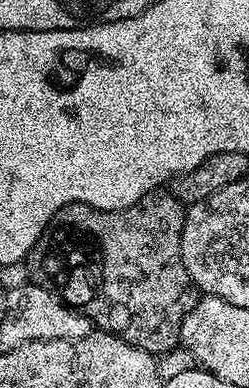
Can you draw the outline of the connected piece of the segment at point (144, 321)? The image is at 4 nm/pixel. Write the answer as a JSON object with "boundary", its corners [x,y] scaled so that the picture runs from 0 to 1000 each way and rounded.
{"boundary":[[[667,492],[598,497],[578,513],[562,513],[510,539],[390,539],[365,528],[265,528],[209,562],[201,588],[169,598],[169,613],[129,637],[112,665],[116,722],[133,732],[177,740],[193,753],[221,755],[285,796],[309,796],[317,807],[337,809],[406,856],[458,858],[482,874],[498,874],[514,884],[530,884],[546,894],[562,894],[578,905],[622,915],[671,910],[719,887],[731,863],[731,825],[743,822],[755,802],[771,802],[771,791],[803,773],[799,747],[739,688],[739,668],[723,647],[723,616],[731,613],[731,588],[743,572],[747,539]]]}

